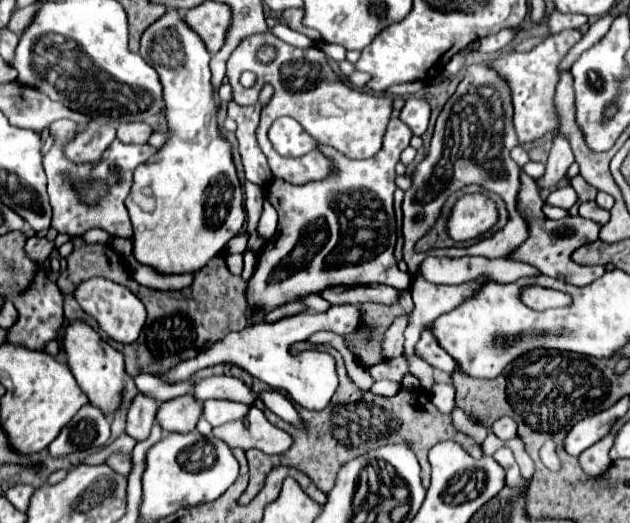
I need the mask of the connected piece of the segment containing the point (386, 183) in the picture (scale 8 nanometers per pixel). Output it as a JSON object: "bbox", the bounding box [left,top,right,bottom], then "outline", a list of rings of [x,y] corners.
{"bbox":[247,118,413,310],"outline":[[[391,118],[383,148],[369,160],[351,160],[331,146],[323,146],[323,154],[337,164],[339,174],[323,182],[291,186],[273,180],[267,198],[279,212],[279,232],[267,242],[259,254],[253,278],[247,284],[249,306],[265,306],[273,310],[287,300],[305,294],[317,294],[321,288],[339,284],[387,284],[393,288],[409,288],[411,274],[397,268],[393,256],[395,234],[395,166],[399,154],[409,146],[413,132],[399,118]]]}

